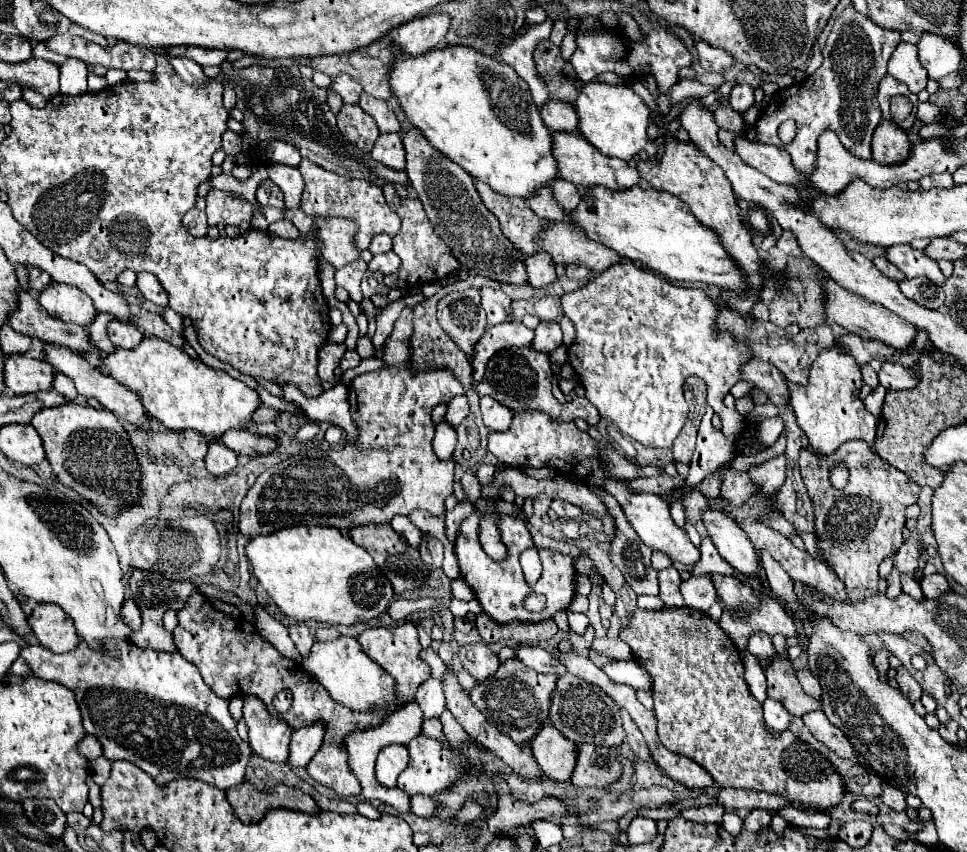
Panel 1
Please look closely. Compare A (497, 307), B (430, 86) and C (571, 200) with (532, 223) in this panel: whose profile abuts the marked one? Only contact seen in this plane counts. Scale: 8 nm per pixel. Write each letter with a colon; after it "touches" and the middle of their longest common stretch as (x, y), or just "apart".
A: apart
B: touches (499, 193)
C: apart

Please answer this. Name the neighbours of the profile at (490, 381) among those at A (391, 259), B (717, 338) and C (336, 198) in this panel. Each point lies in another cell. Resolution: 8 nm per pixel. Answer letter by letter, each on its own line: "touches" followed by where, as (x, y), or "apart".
A: apart
B: touches (593, 405)
C: apart

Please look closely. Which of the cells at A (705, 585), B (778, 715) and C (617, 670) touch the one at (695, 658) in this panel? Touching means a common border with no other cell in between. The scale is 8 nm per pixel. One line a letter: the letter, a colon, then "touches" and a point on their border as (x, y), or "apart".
A: touches (695, 609)
B: touches (767, 724)
C: touches (646, 670)

